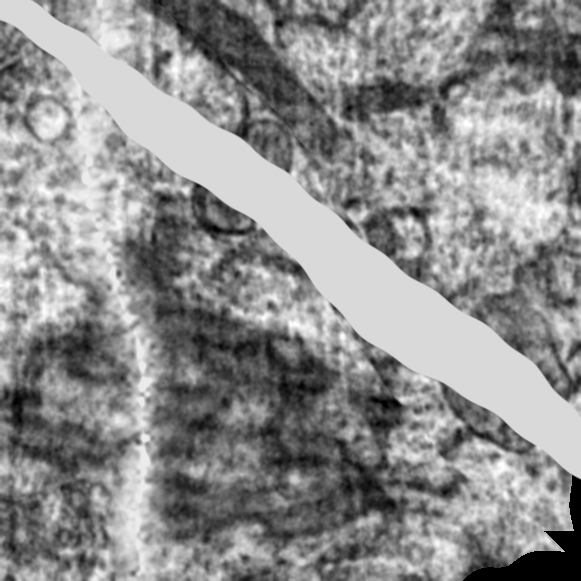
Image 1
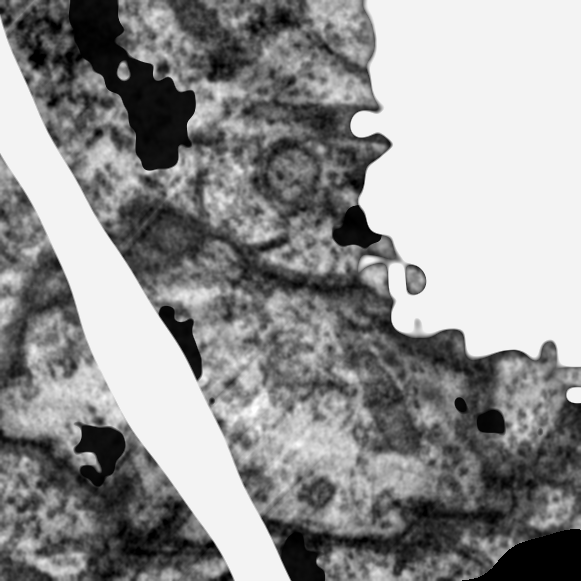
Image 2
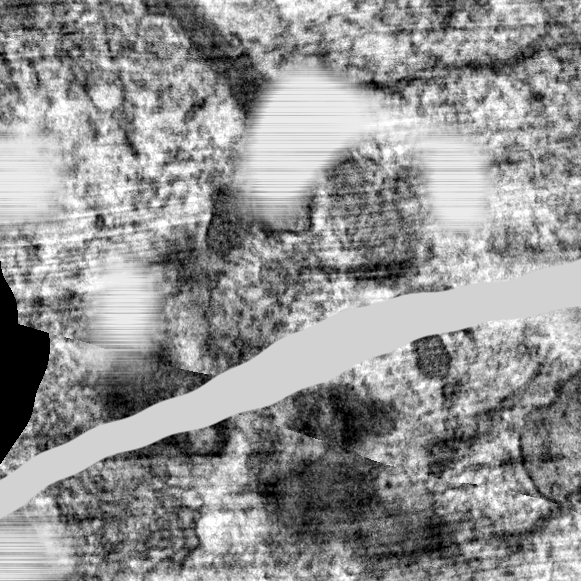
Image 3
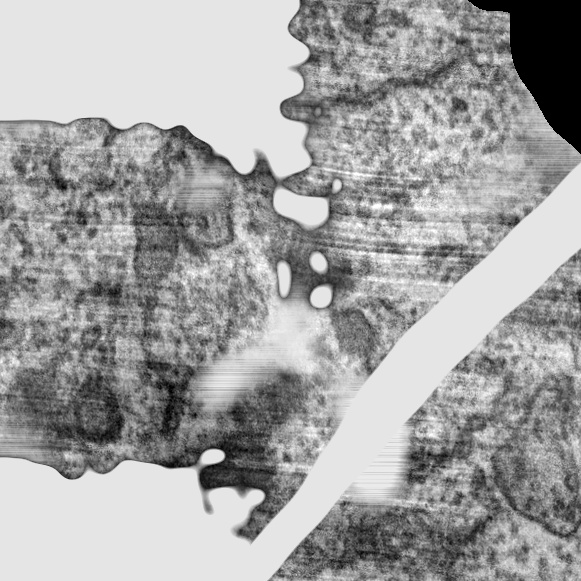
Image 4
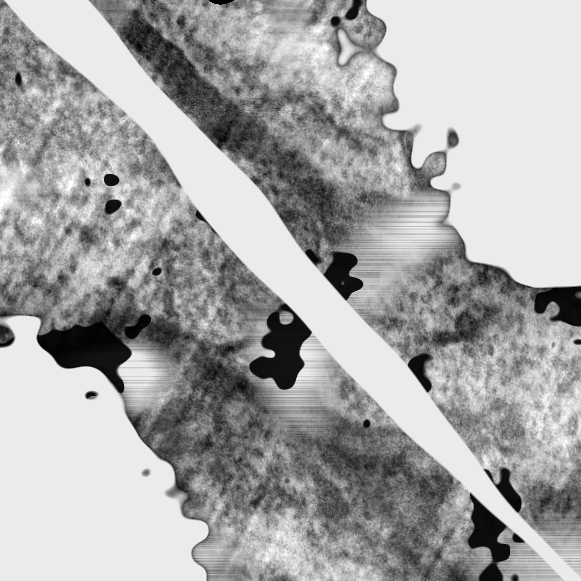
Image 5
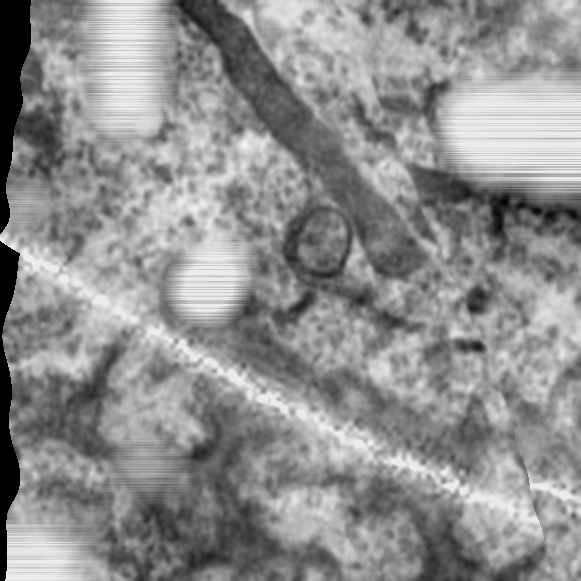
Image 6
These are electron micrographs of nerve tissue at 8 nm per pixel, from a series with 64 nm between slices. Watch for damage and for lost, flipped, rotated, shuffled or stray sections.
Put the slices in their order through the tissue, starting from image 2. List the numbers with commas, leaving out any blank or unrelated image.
2, 5, 6, 1, 3, 4

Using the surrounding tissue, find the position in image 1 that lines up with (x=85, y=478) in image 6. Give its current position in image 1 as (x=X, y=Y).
(x=12, y=491)

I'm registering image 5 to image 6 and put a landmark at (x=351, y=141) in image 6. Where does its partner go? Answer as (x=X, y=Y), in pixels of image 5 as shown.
(x=312, y=141)

